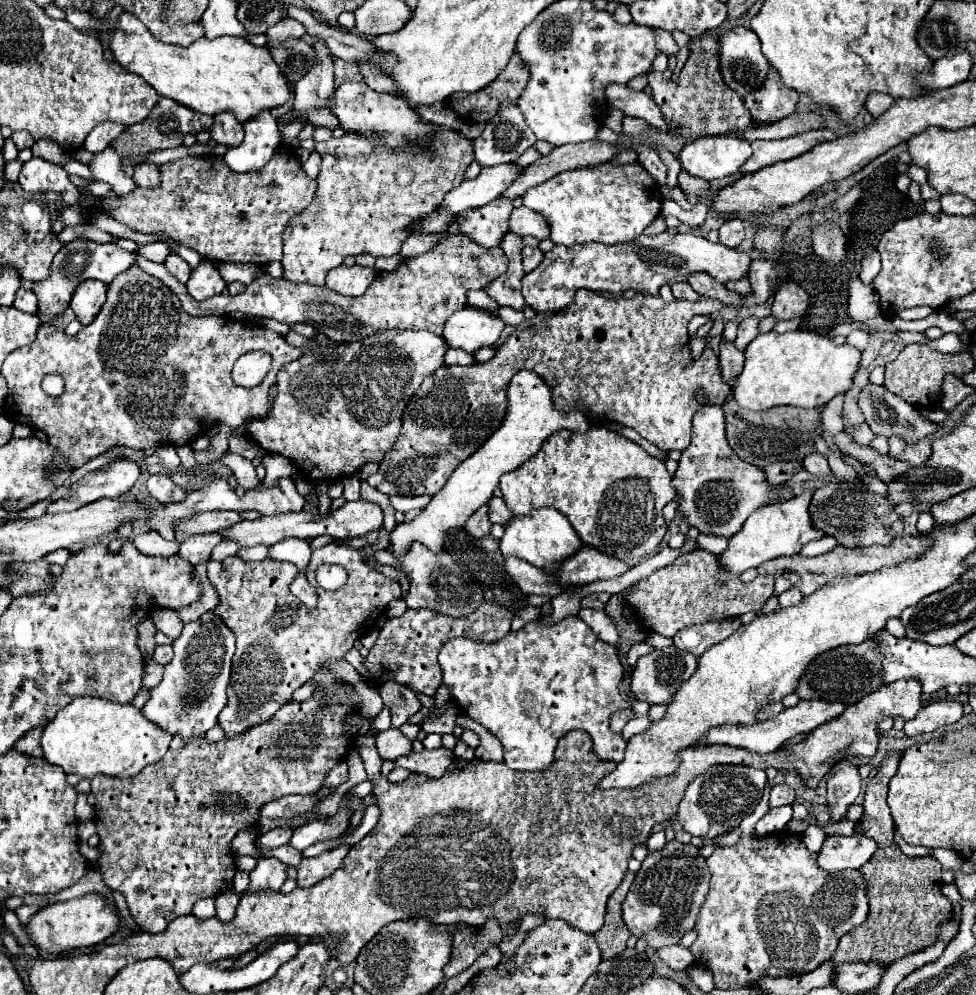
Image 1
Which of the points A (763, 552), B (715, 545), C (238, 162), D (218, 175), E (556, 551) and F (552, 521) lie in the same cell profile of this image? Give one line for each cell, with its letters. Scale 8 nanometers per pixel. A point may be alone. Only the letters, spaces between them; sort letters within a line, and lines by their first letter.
A
B
C
D
E F

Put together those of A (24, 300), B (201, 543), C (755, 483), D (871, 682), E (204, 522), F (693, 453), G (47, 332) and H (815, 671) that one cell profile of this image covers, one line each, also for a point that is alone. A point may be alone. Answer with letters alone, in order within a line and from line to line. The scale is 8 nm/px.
A
B
C F
D H
E
G

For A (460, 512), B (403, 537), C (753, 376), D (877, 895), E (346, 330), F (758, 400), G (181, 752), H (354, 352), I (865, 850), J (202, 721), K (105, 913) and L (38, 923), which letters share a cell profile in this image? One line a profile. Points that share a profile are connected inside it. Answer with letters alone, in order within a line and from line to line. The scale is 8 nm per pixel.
A B
C F
D
E
G
H
I
J
K L

